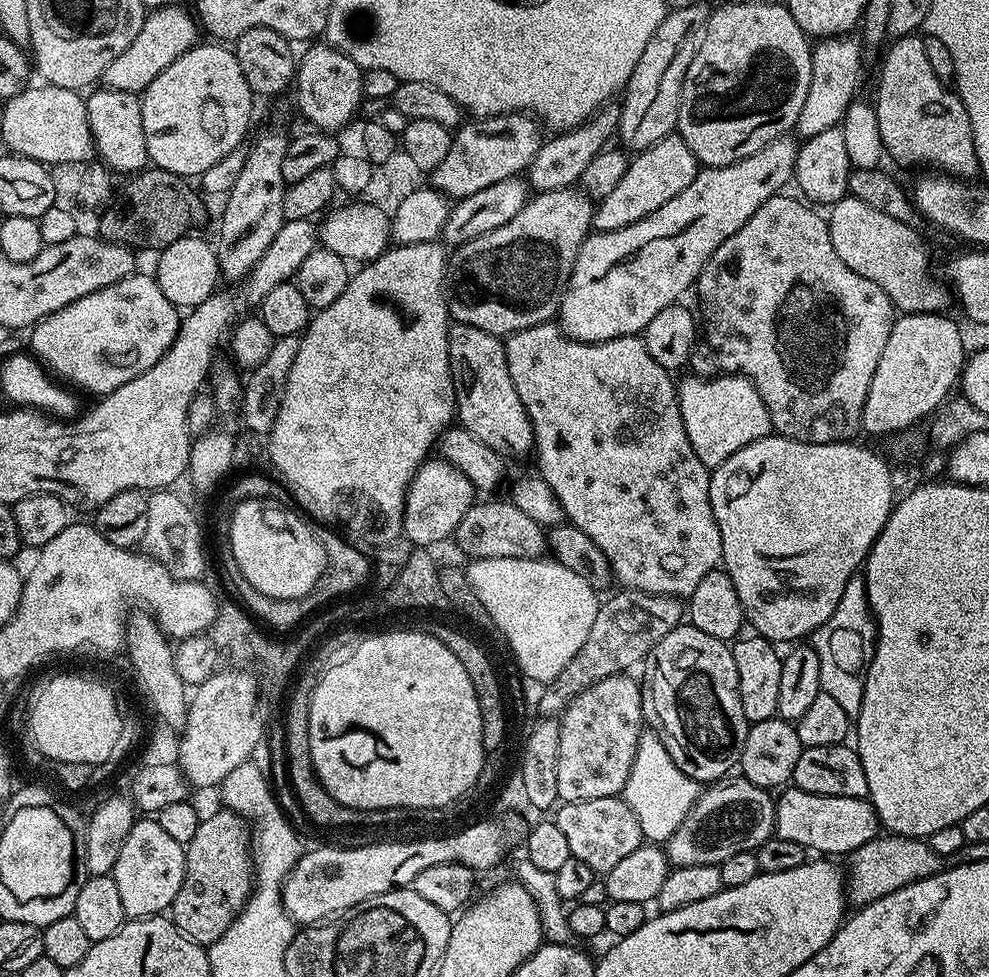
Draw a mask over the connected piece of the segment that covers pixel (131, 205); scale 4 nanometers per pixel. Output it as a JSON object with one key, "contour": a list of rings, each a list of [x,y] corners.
{"contour":[[[150,166],[129,180],[124,190],[119,191],[99,215],[96,230],[101,239],[138,250],[148,247],[153,252],[160,252],[205,222],[207,201],[197,189],[192,190],[183,177]]]}

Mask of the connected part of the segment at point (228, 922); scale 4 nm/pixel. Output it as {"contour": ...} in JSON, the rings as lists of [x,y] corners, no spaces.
{"contour":[[[230,810],[223,811],[205,815],[194,838],[190,838],[186,845],[186,870],[170,909],[170,919],[177,930],[189,936],[195,944],[205,946],[218,942],[218,938],[230,930],[254,887],[247,825],[243,817]]]}

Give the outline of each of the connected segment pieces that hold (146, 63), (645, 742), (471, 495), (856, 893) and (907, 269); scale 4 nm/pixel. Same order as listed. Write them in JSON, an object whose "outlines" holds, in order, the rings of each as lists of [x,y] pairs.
{"outlines":[[[[175,6],[151,9],[145,15],[142,30],[138,30],[134,42],[130,42],[130,46],[126,46],[126,50],[122,50],[122,54],[118,54],[118,58],[114,58],[110,66],[106,66],[102,77],[103,87],[144,93],[150,82],[154,82],[154,78],[158,78],[158,74],[162,74],[162,70],[170,66],[170,62],[182,58],[182,54],[196,47],[196,32],[198,33],[198,21],[189,9],[188,12]]],[[[651,730],[641,731],[640,744],[636,748],[634,766],[628,775],[628,781],[622,793],[622,799],[634,810],[634,818],[638,818],[638,826],[642,830],[644,840],[648,842],[666,842],[682,826],[682,818],[690,814],[697,796],[702,791],[701,785],[691,780],[666,754],[666,746]]],[[[442,458],[425,460],[410,482],[406,494],[403,539],[416,544],[412,546],[417,549],[428,550],[433,547],[431,544],[440,544],[447,536],[448,539],[455,537],[458,522],[466,518],[477,496],[478,489],[470,478],[466,478],[466,474],[462,474],[462,470],[447,464]]],[[[881,834],[875,840],[866,842],[866,846],[858,846],[858,850],[847,857],[846,863],[847,903],[863,906],[873,904],[878,898],[886,898],[886,894],[894,894],[894,890],[902,886],[933,876],[941,871],[942,857],[930,850],[927,839]]],[[[850,195],[831,205],[829,212],[832,213],[827,213],[826,219],[830,242],[834,242],[838,258],[842,258],[854,274],[862,274],[862,278],[870,278],[874,286],[882,286],[893,308],[904,314],[943,313],[947,309],[944,307],[948,304],[948,296],[950,300],[949,285],[939,284],[932,277],[928,248],[913,225],[898,222],[898,218],[890,218],[890,214],[882,214],[882,210],[874,210],[874,206],[866,206],[866,202],[858,202],[858,198]]]]}

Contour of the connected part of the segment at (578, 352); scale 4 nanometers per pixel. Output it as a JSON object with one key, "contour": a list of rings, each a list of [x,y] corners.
{"contour":[[[545,322],[538,326],[530,326],[521,332],[514,332],[507,337],[504,349],[506,350],[506,362],[510,370],[510,378],[514,378],[514,390],[518,390],[518,398],[522,398],[522,406],[526,406],[526,414],[532,423],[534,430],[534,438],[536,439],[534,445],[534,457],[536,456],[536,464],[538,475],[550,486],[550,490],[554,490],[554,494],[558,494],[558,502],[562,502],[562,510],[565,517],[577,528],[582,530],[594,538],[594,546],[598,546],[598,550],[602,550],[602,554],[606,554],[608,565],[612,568],[612,574],[617,585],[623,586],[625,589],[633,588],[639,592],[649,592],[655,596],[674,596],[677,598],[687,598],[691,596],[694,586],[698,586],[698,582],[706,574],[717,571],[718,565],[722,560],[722,538],[718,530],[718,522],[714,518],[714,510],[710,506],[710,482],[712,481],[710,470],[702,462],[702,458],[698,458],[698,454],[694,454],[694,448],[690,446],[690,440],[686,438],[686,428],[682,422],[682,412],[680,410],[680,403],[678,402],[678,394],[676,389],[678,387],[677,381],[672,381],[673,373],[662,367],[658,362],[654,362],[654,358],[650,358],[650,350],[646,350],[643,339],[639,335],[623,336],[622,338],[610,338],[601,344],[587,344],[586,342],[578,342],[571,340],[570,337],[564,335],[564,329],[552,322]]]}

